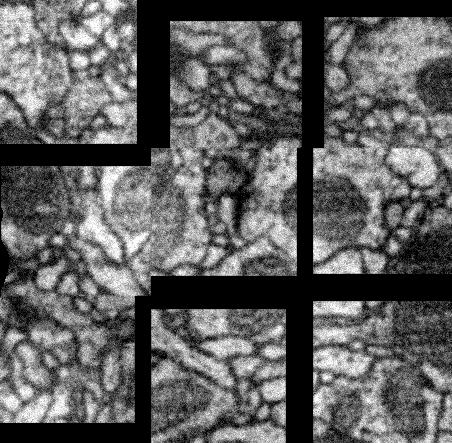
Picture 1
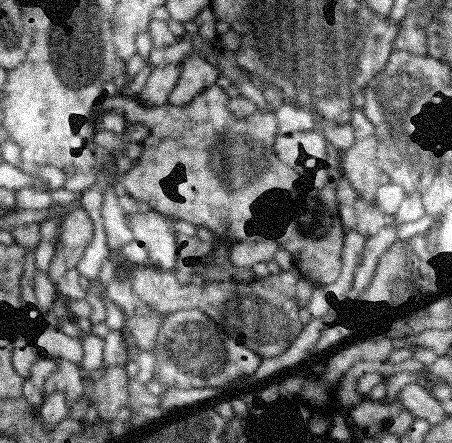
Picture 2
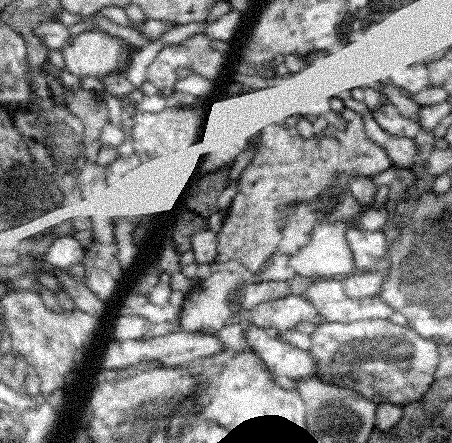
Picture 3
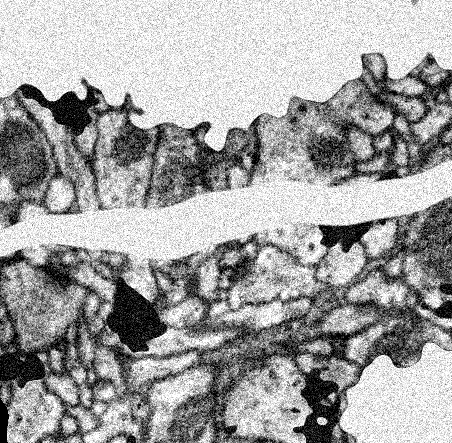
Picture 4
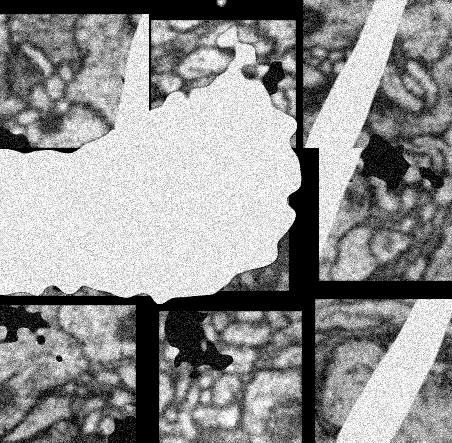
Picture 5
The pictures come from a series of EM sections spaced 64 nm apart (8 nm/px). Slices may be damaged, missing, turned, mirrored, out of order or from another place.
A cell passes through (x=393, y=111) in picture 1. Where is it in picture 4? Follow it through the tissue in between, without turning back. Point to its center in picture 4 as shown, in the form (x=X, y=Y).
(x=303, y=148)

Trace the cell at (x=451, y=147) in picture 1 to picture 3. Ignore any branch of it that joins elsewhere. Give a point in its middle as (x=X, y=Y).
(x=430, y=97)

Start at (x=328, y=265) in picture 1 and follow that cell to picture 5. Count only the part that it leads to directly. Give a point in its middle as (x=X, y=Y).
(x=355, y=264)

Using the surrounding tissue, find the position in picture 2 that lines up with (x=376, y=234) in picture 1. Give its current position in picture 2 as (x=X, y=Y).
(x=264, y=119)

